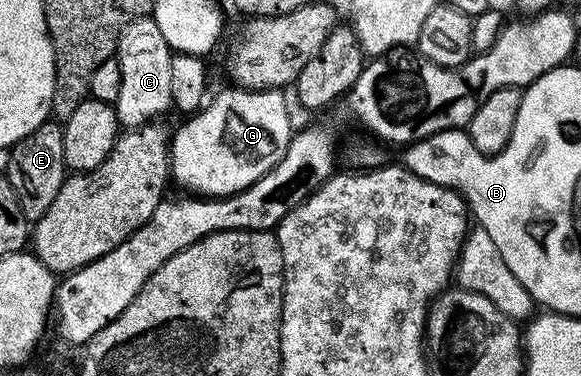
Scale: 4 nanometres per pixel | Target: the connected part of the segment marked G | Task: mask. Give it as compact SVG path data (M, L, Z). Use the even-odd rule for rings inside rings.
M229 86L223 92L213 93L212 99L201 110L193 113L178 129L173 129L172 139L170 142L170 175L173 183L178 183L179 189L185 190L187 193L195 196L231 196L240 190L244 190L248 186L252 186L252 182L256 182L260 178L264 178L264 174L268 174L268 170L272 170L276 166L276 162L280 162L280 158L284 158L286 147L290 144L292 135L292 127L290 128L290 112L286 109L286 100L282 97L283 93L278 90L251 90L249 88L239 88L237 86Z

